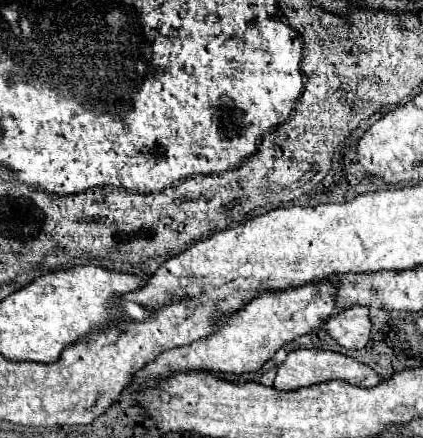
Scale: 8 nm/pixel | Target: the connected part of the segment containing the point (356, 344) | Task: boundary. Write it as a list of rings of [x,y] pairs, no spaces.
[[[354,306],[326,322],[326,332],[346,350],[362,350],[370,336],[368,310]]]

